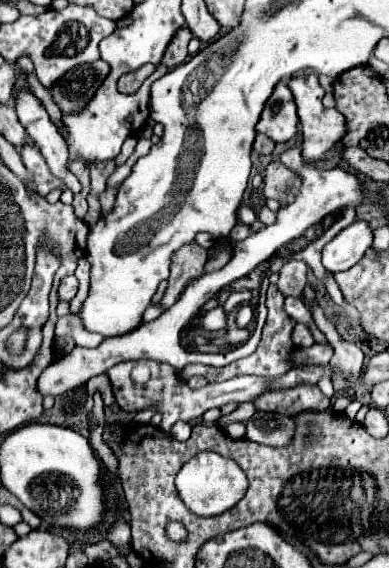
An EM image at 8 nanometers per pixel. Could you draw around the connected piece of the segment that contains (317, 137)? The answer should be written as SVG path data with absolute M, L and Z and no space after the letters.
M307 75L305 79L299 81L289 81L289 89L295 97L297 103L297 115L301 119L301 131L303 131L303 143L301 143L301 157L303 163L315 163L315 161L323 161L325 153L331 151L343 137L347 125L345 125L345 117L339 111L325 111L321 99L323 99L323 87L319 85L315 75Z

